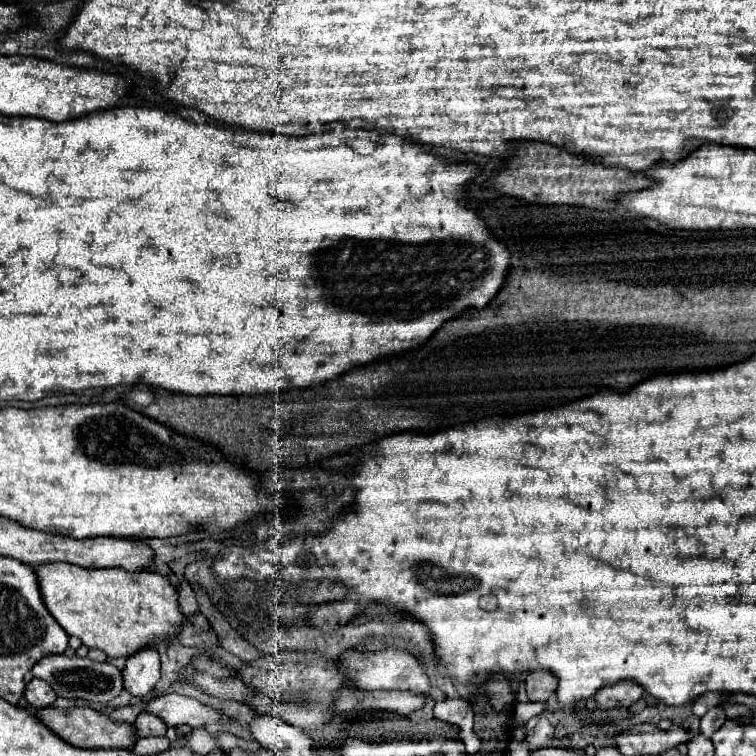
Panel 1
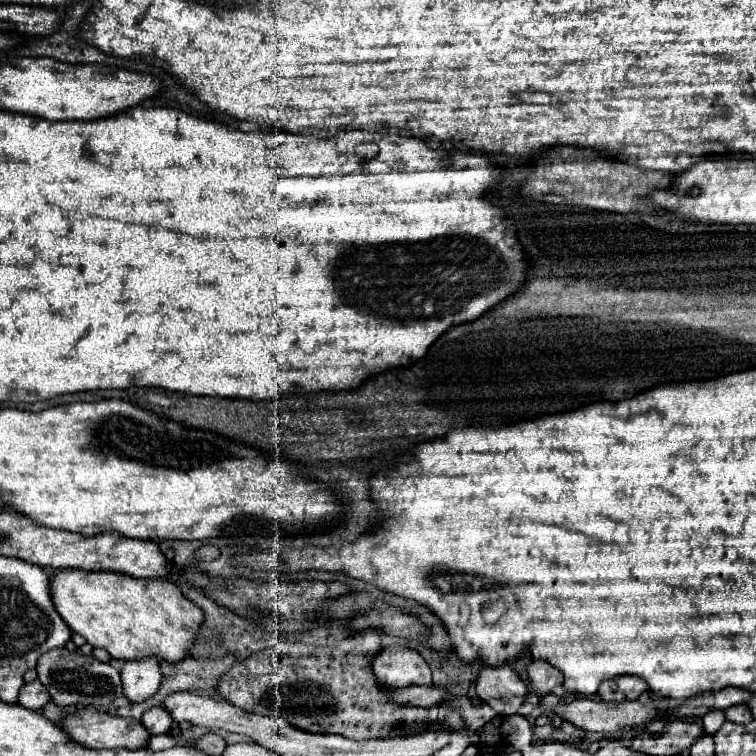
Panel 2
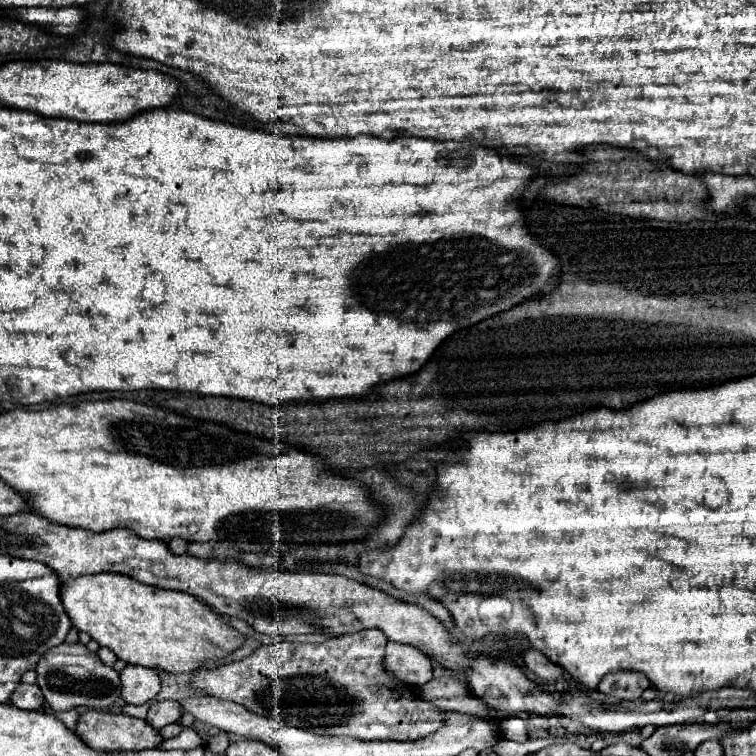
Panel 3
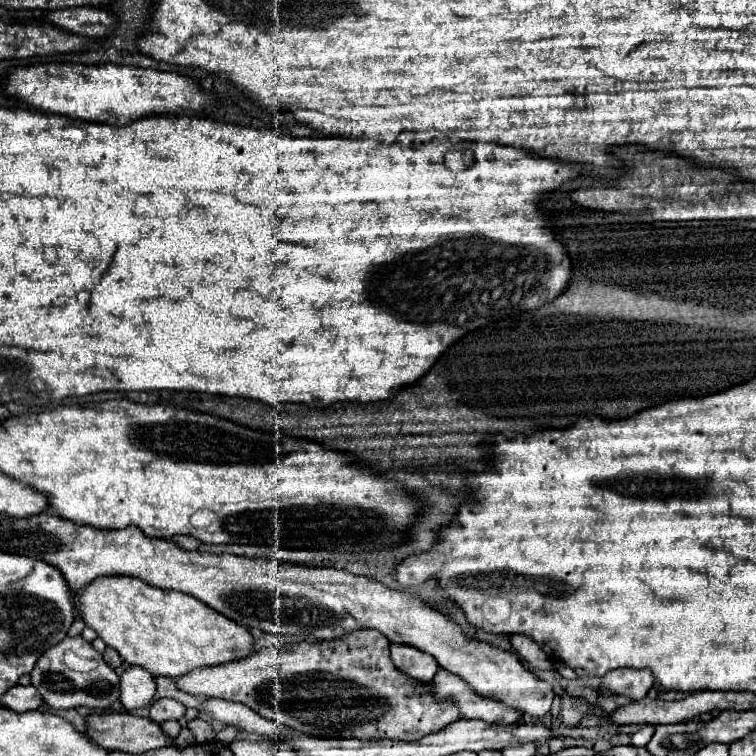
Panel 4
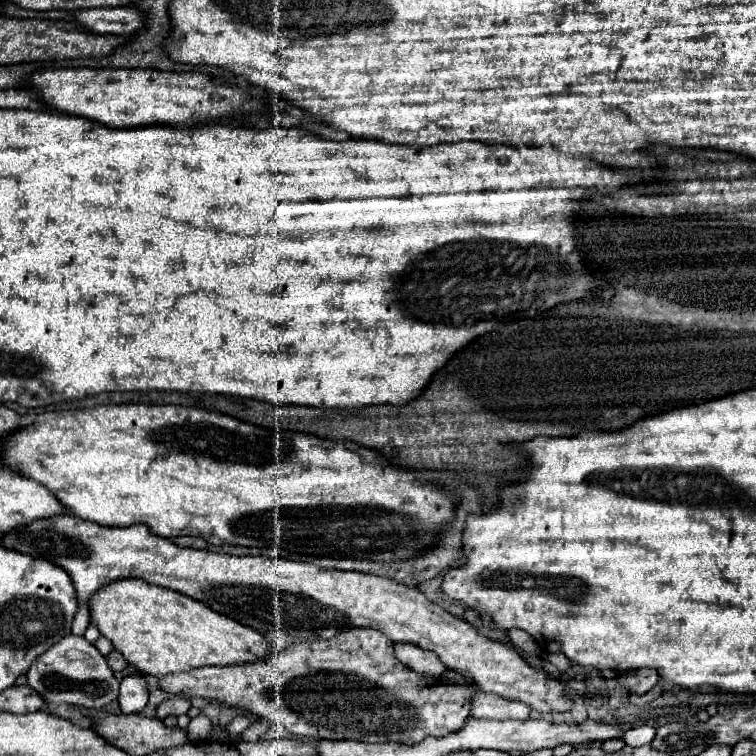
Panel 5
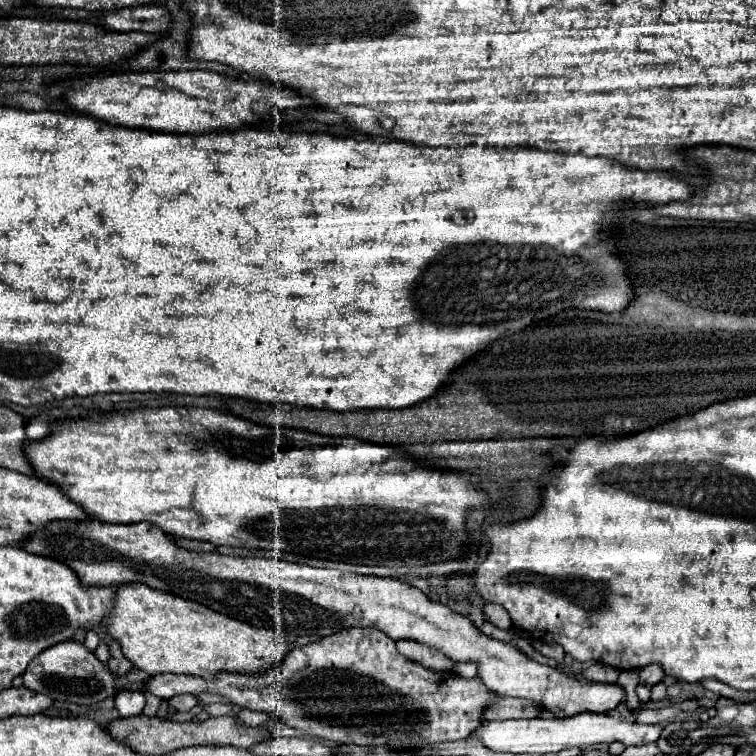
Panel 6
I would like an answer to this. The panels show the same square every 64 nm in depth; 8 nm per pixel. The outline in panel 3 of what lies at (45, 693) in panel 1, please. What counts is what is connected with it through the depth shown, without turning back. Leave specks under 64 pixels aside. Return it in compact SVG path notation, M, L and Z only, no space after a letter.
M20 684L14 690L10 702L24 710L38 710L44 704L44 694L36 684Z

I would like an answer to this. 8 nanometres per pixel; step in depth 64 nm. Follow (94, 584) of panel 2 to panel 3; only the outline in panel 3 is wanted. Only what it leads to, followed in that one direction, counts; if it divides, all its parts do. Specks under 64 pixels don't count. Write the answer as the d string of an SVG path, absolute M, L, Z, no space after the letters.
M92 574L62 580L60 600L72 626L110 648L126 664L140 664L168 672L190 672L206 660L228 656L244 638L224 624L196 596L140 584L124 574Z

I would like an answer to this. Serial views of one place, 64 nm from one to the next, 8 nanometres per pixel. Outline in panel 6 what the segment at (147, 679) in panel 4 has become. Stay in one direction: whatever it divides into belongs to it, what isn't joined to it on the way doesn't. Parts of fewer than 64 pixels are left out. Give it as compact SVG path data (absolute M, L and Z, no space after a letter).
M122 690L116 694L114 700L116 700L116 710L128 718L142 714L142 708L146 704L144 694L140 690Z

